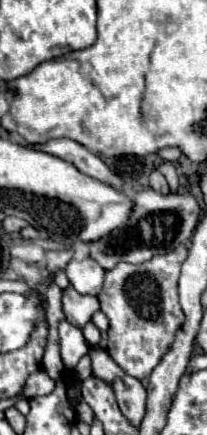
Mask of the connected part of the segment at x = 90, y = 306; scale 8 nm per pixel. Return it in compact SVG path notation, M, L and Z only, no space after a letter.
M72 286L68 290L64 290L64 294L62 294L62 308L64 308L66 320L78 328L86 326L90 322L92 314L100 310L96 296L78 294Z

